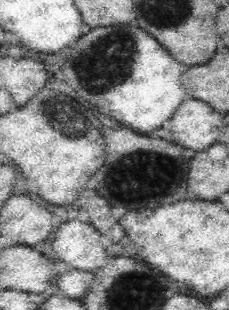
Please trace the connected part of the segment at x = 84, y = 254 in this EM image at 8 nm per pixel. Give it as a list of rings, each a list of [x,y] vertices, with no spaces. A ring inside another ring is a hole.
[[[70,220],[61,224],[56,233],[54,233],[53,250],[58,256],[59,261],[68,263],[71,269],[80,269],[84,271],[96,272],[106,265],[107,256],[110,250],[107,250],[100,242],[100,232],[89,222],[79,220]]]

